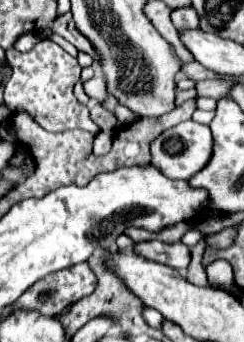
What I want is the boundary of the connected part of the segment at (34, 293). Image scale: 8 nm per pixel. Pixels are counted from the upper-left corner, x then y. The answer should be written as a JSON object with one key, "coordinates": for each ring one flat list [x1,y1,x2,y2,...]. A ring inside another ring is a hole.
{"coordinates":[[79,263,75,267,67,267,63,271,55,271,47,277,43,277,43,281,37,281,31,289,27,289,27,293,23,293,17,301,17,305,27,305,27,309,39,309,39,313,45,313,47,317,55,317,59,315,67,305,79,301,85,295,91,295,93,289,97,285,97,279,93,275,93,271,89,269,87,263],[41,295,47,295,45,301,41,301]]}

